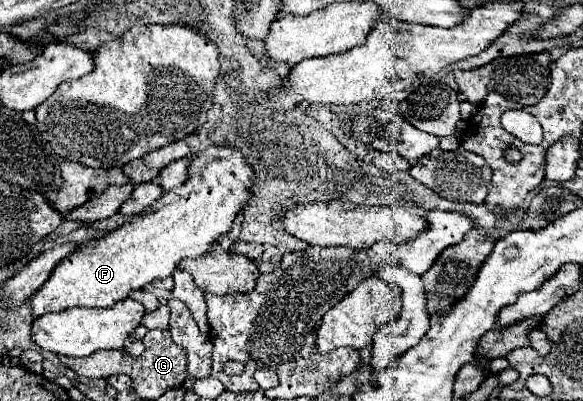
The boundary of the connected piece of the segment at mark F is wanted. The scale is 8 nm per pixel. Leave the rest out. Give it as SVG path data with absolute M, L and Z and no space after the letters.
M212 145L204 153L192 155L188 163L188 179L182 187L164 193L154 205L146 207L140 215L132 217L132 221L122 223L114 231L108 231L104 237L90 239L80 243L68 257L64 257L50 273L48 281L28 299L28 307L32 311L32 319L52 311L64 311L70 307L98 307L108 309L114 303L128 297L130 291L138 291L144 285L170 277L174 267L186 257L206 255L212 245L232 229L234 217L238 211L250 201L254 185L254 173L244 153L230 145Z

